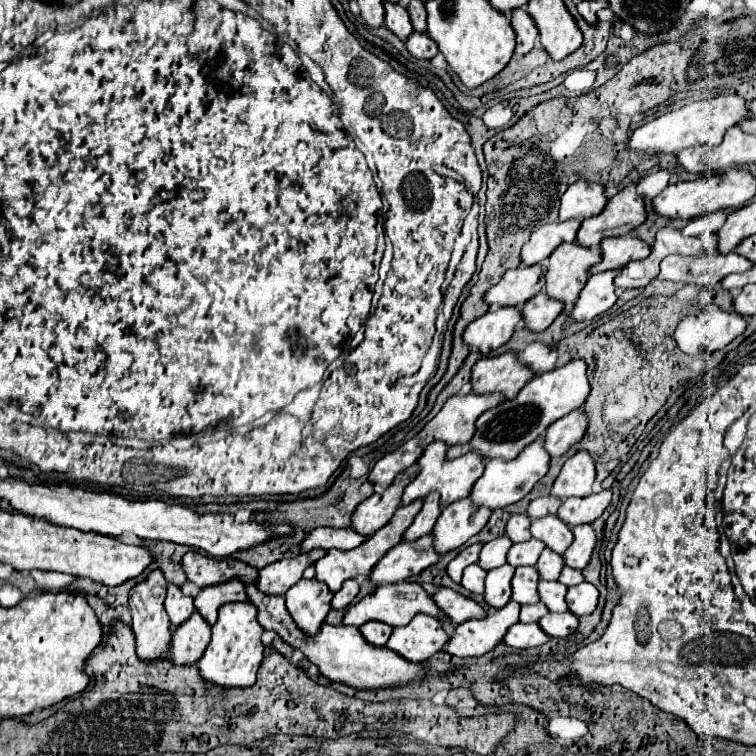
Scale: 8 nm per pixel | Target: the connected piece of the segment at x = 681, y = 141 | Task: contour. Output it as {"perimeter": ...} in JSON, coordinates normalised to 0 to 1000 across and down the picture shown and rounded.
{"perimeter":[[[944,127],[929,135],[918,135],[910,140],[902,140],[899,146],[889,146],[884,151],[876,151],[865,156],[862,161],[841,169],[831,183],[831,196],[841,201],[865,198],[865,201],[892,201],[897,204],[905,196],[921,193],[921,190],[937,190],[950,193],[960,177],[963,169],[984,161],[992,156],[989,138],[981,127]]]}

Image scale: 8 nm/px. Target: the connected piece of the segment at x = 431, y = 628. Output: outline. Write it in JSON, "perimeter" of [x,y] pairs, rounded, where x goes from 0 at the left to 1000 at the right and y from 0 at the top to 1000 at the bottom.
{"perimeter":[[[550,812],[542,825],[521,831],[513,857],[540,876],[563,876],[593,849],[593,839],[574,815]]]}

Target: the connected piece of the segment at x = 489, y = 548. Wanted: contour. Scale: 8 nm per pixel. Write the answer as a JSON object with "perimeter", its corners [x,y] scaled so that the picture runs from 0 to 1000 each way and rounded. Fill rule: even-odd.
{"perimeter":[[[659,709],[651,717],[640,720],[635,728],[632,749],[638,749],[646,757],[646,754],[653,754],[653,751],[669,746],[669,733],[672,733],[675,722],[677,722],[677,717],[669,709]]]}

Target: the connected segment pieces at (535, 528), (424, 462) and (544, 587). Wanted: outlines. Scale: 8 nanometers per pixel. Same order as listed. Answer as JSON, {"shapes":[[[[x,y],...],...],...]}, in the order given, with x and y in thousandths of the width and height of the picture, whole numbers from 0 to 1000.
{"shapes":[[[[733,680],[704,688],[701,704],[709,714],[720,717],[722,725],[728,725],[735,733],[746,733],[751,725],[751,717],[757,717],[757,701]]],[[[571,585],[561,601],[556,603],[553,614],[556,614],[556,627],[550,630],[550,635],[545,635],[537,648],[534,648],[534,656],[532,656],[532,667],[542,667],[545,661],[550,659],[561,659],[566,651],[577,648],[582,651],[585,656],[585,667],[593,669],[608,659],[616,659],[627,643],[627,638],[635,632],[635,627],[640,624],[640,606],[630,598],[619,598],[608,606],[601,606],[601,608],[593,608],[590,606],[590,595],[593,590],[587,585]]],[[[712,770],[712,786],[714,786],[714,796],[720,796],[720,802],[725,802],[728,810],[749,810],[751,799],[746,794],[749,786],[749,775],[741,770]]]]}

